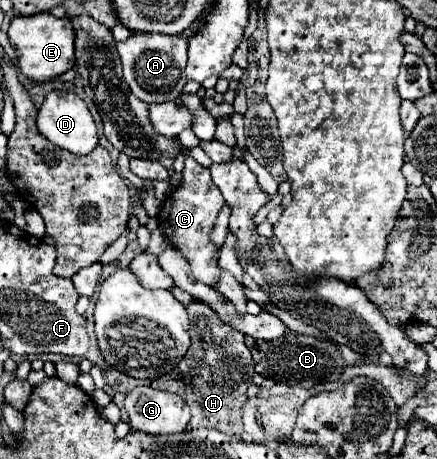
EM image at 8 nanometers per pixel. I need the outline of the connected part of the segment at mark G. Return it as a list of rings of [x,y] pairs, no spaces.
[[[149,386],[135,388],[123,402],[133,430],[149,434],[175,434],[189,424],[187,402],[171,392],[153,390]]]

